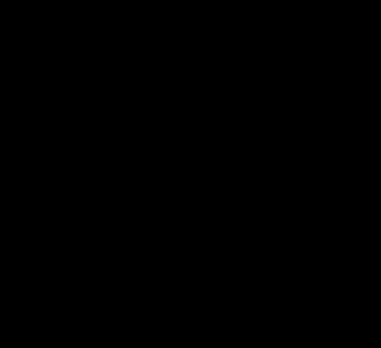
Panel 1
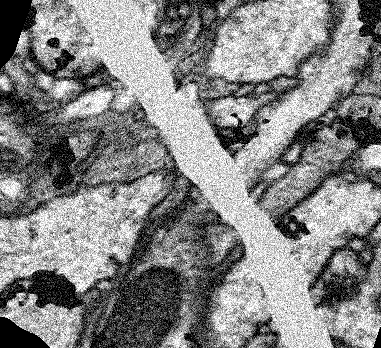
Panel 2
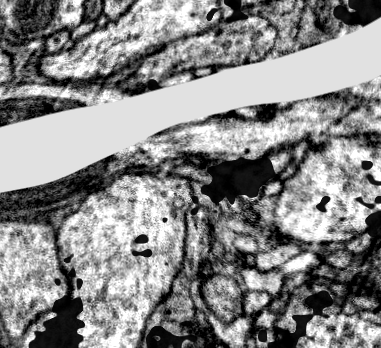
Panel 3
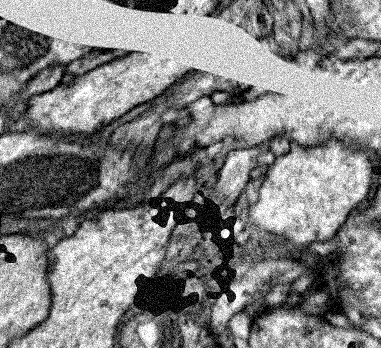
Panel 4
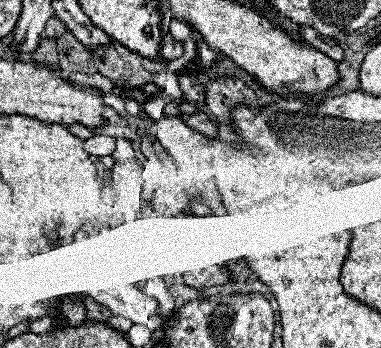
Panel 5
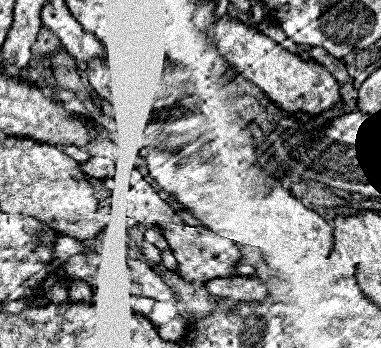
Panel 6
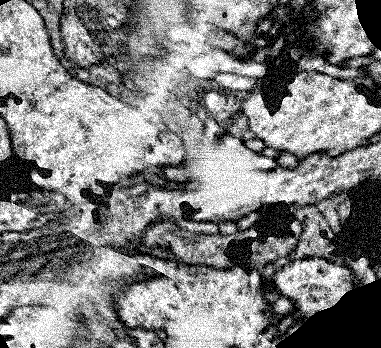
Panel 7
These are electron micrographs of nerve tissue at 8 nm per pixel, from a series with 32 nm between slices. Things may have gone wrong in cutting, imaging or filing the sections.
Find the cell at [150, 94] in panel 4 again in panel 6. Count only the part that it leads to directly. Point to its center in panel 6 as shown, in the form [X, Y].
[290, 83]

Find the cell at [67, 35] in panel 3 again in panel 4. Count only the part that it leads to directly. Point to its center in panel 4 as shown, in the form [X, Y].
[49, 79]

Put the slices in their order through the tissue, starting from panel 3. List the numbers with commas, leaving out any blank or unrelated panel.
3, 7, 2, 4, 5, 6

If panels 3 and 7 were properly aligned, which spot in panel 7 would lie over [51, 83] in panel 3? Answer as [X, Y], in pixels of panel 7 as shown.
[125, 283]

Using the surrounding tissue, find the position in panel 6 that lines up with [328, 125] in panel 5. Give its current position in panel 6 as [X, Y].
[326, 144]

